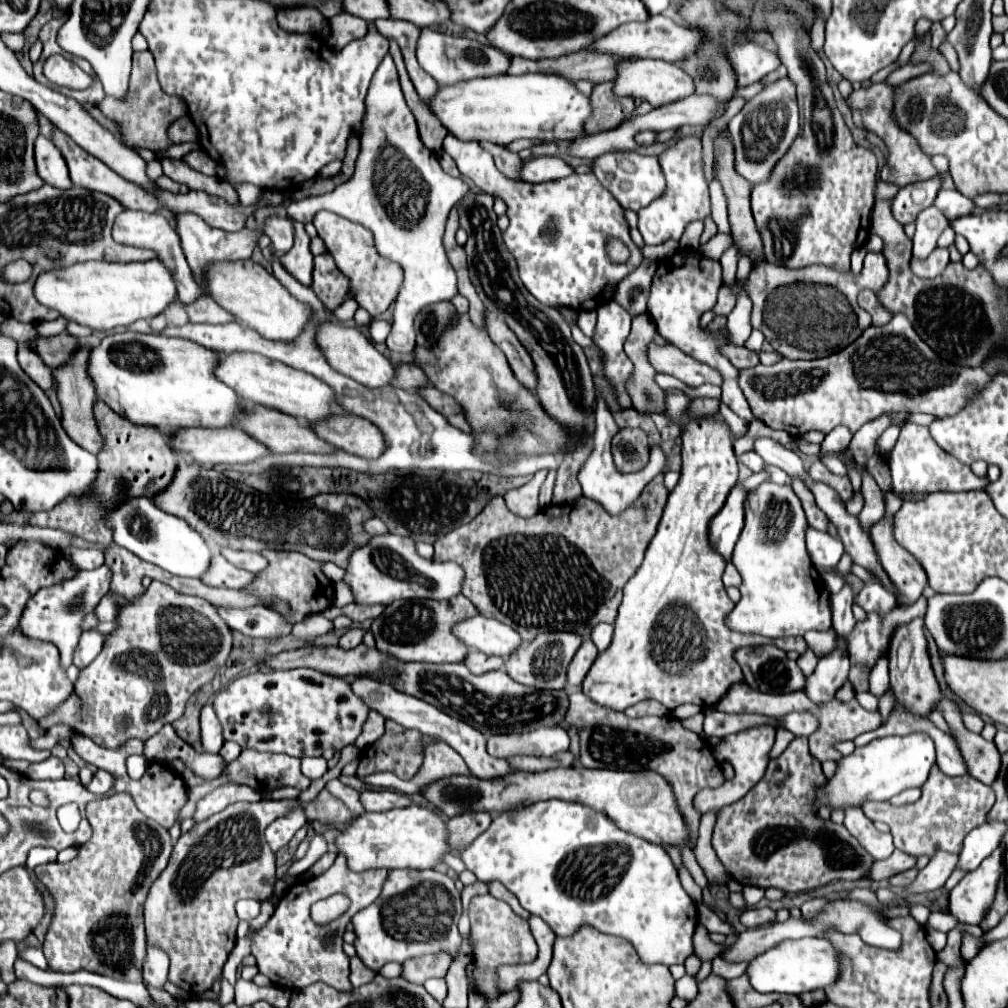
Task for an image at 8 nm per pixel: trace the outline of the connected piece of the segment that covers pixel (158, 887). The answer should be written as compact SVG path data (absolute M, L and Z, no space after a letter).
M262 799L258 803L234 803L228 805L224 811L196 823L190 831L182 833L178 843L174 845L168 867L158 875L158 879L150 887L144 907L144 919L148 941L162 947L170 955L168 981L182 987L186 993L202 995L214 985L216 979L222 977L222 967L236 943L238 919L234 915L234 903L240 897L254 897L260 901L272 897L276 865L274 853L264 839L264 829L276 817L292 811L292 807L296 805L298 803L294 803L294 799Z

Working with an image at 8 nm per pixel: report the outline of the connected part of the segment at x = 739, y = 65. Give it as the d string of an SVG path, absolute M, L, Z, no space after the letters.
M748 41L744 45L728 43L726 53L738 75L738 87L746 87L760 81L764 75L768 75L780 65L780 59L756 41Z

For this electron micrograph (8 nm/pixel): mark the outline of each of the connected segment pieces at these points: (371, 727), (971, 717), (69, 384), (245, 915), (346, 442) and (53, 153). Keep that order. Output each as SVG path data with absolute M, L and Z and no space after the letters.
M370 711L368 721L364 723L362 735L358 737L358 741L367 741L367 746L380 739L380 735L384 735L384 717L378 711Z
M966 713L966 715L964 715L964 725L966 725L968 731L980 733L982 727L984 727L984 721L982 721L982 717L976 715L976 713Z
M80 345L78 351L72 353L72 359L68 363L64 363L64 367L56 367L54 379L56 379L56 393L58 393L58 401L62 407L62 425L68 433L68 437L78 443L82 449L90 451L92 455L100 453L100 447L104 447L104 439L100 439L100 431L96 427L96 419L92 413L94 401L96 401L96 393L94 393L94 385L90 383L88 377L88 345Z
M240 899L236 903L236 913L242 921L250 921L254 919L258 913L260 913L260 901L254 901L254 899Z
M332 415L332 419L308 423L308 427L312 427L320 439L350 455L376 459L386 449L382 433L370 421L356 415Z
M46 137L36 139L36 167L38 175L44 179L44 183L54 185L58 189L68 189L72 187L68 167L64 163L62 153L54 147L54 143Z

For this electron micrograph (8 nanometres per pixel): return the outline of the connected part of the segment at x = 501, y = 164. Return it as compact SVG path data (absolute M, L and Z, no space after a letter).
M484 143L484 149L492 153L496 167L498 167L506 177L510 177L510 179L520 179L518 169L520 169L520 165L522 165L522 159L520 159L514 151L510 151L508 147L492 145L492 143Z

